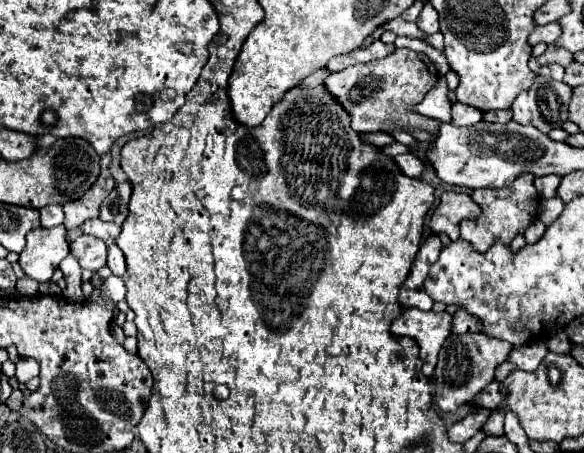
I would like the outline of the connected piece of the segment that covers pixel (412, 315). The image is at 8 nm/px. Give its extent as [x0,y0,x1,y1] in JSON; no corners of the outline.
[390,310,452,380]

